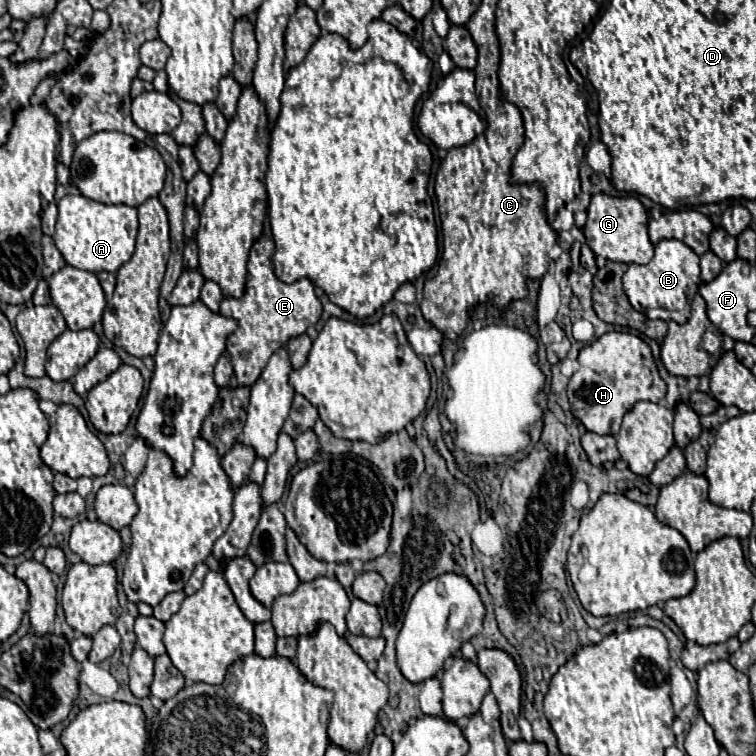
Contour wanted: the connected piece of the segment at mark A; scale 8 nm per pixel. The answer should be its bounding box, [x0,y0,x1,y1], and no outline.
[53,194,137,272]

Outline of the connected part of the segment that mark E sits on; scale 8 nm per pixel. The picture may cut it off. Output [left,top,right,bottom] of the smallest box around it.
[219,234,323,386]

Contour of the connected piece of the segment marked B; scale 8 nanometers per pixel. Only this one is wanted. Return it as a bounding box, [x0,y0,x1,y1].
[623,238,701,324]

